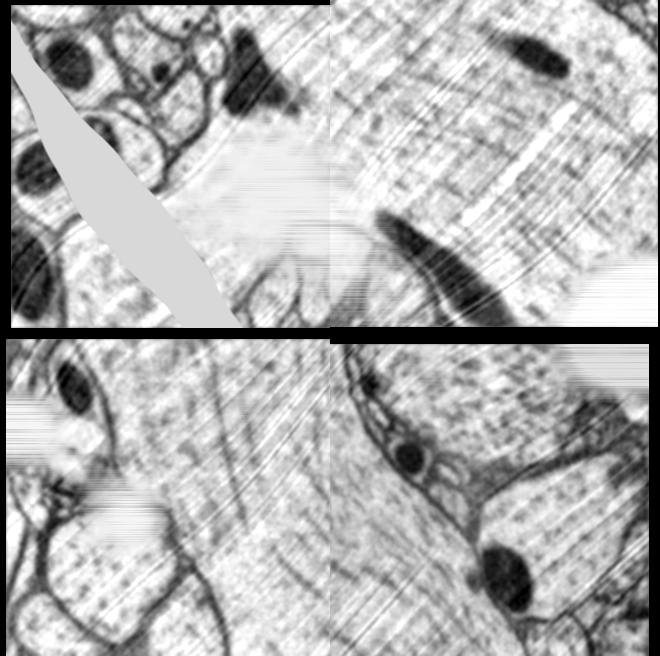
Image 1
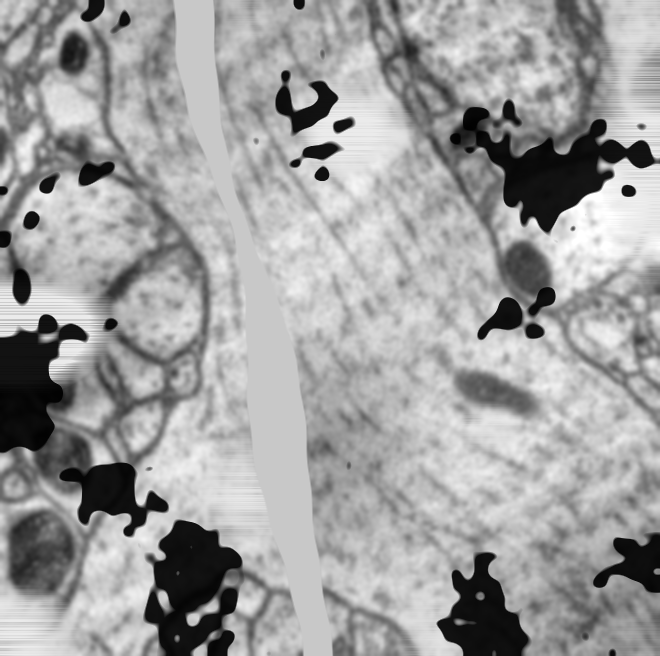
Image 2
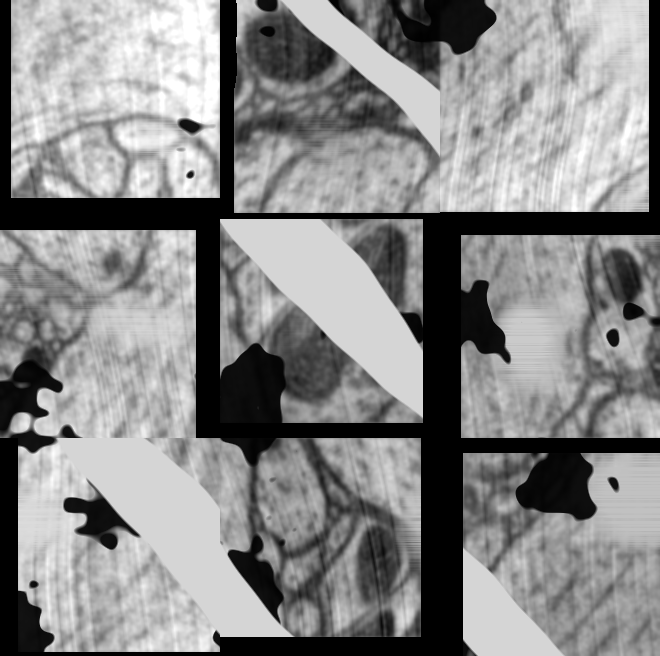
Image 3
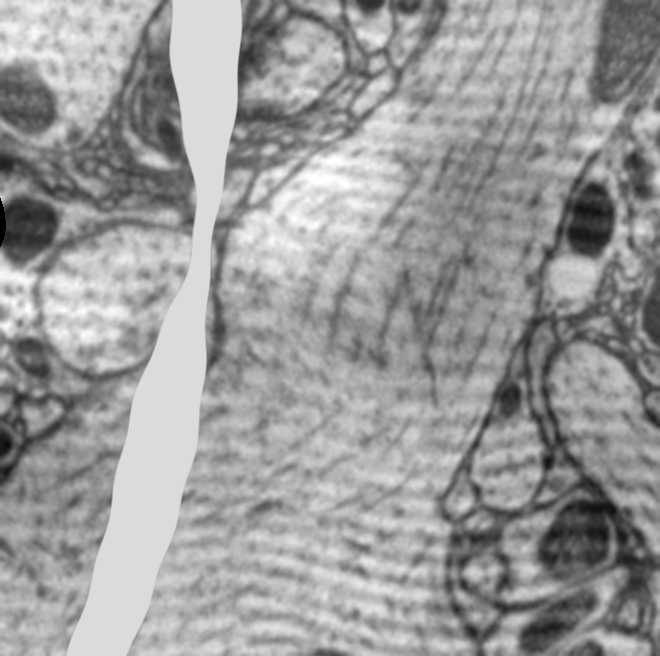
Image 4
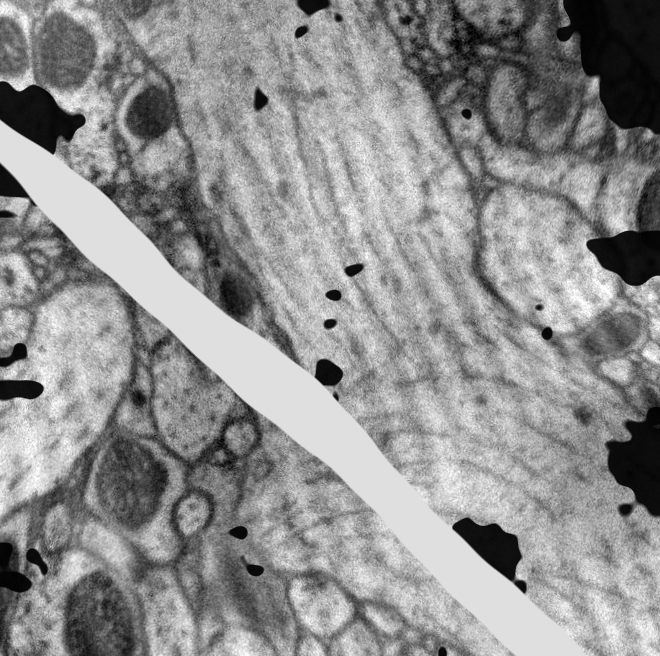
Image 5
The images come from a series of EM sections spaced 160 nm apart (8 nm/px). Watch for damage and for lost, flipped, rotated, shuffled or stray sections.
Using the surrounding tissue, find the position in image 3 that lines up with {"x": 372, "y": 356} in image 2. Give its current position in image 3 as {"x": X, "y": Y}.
{"x": 100, "y": 559}

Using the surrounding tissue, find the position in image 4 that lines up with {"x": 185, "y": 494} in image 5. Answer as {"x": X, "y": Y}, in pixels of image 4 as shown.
{"x": 496, "y": 565}

